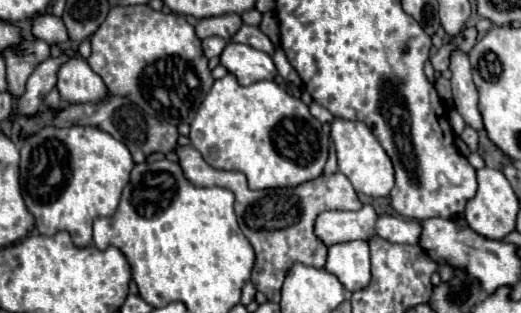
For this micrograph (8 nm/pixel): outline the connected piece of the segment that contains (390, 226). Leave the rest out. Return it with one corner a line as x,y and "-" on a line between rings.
378,216
376,234
388,242
418,244
422,236
422,224
416,220
400,220
392,216

